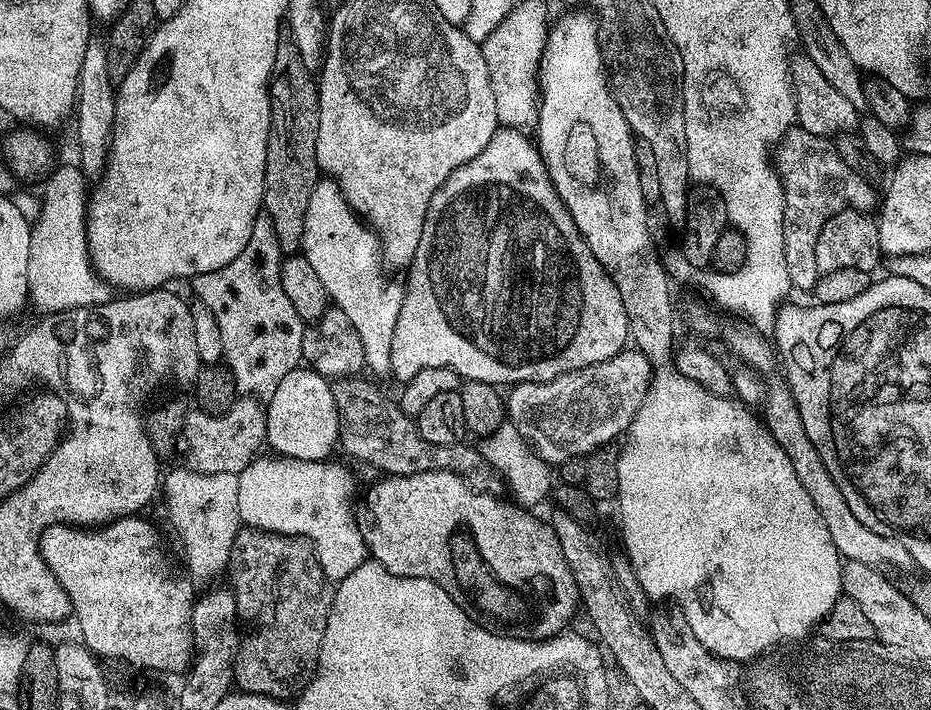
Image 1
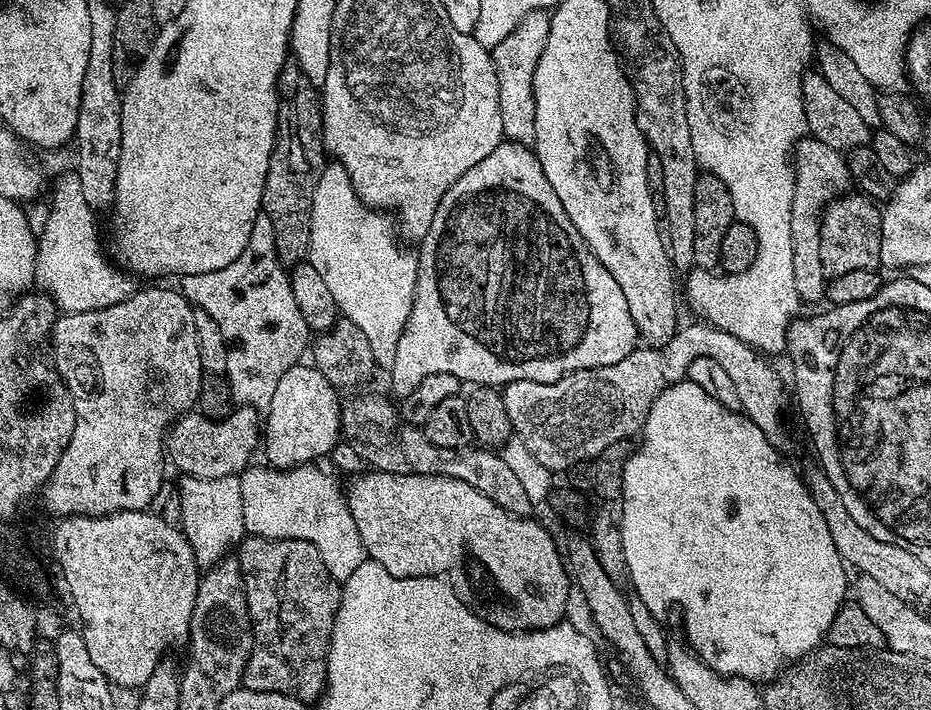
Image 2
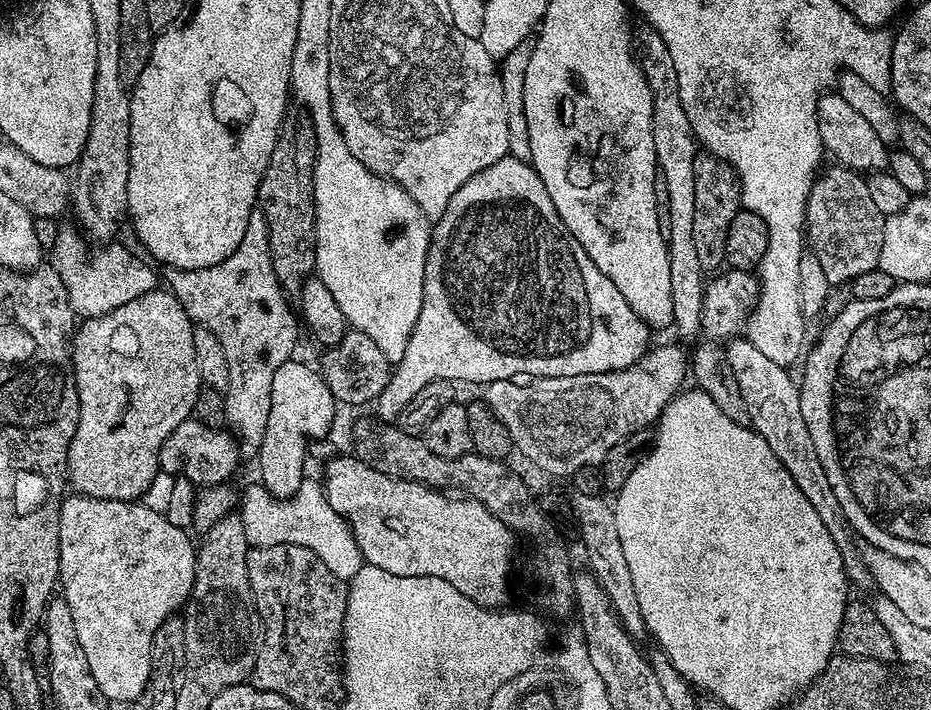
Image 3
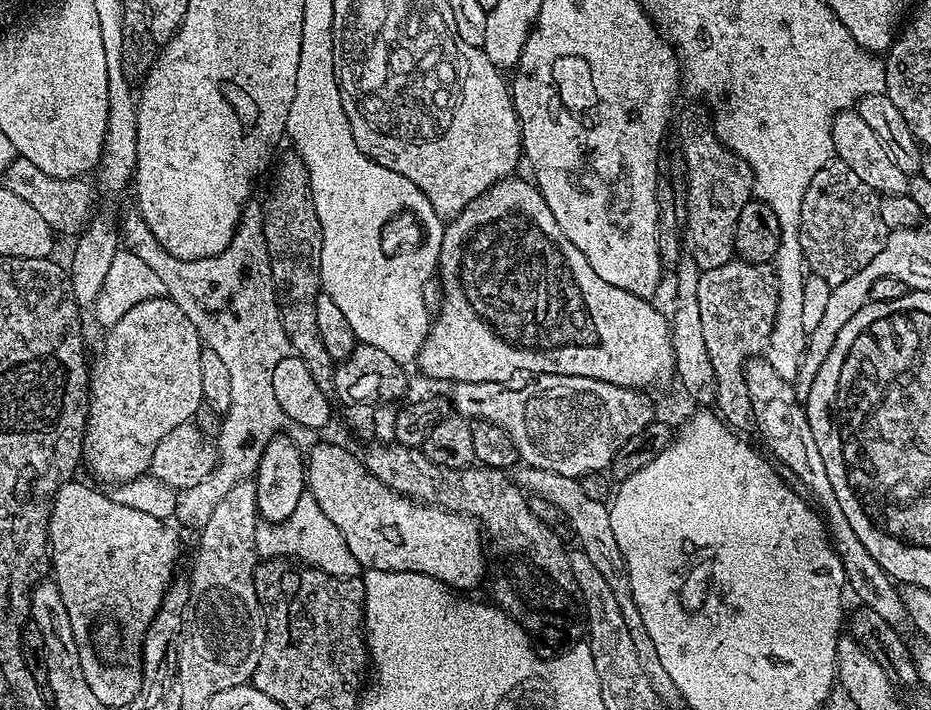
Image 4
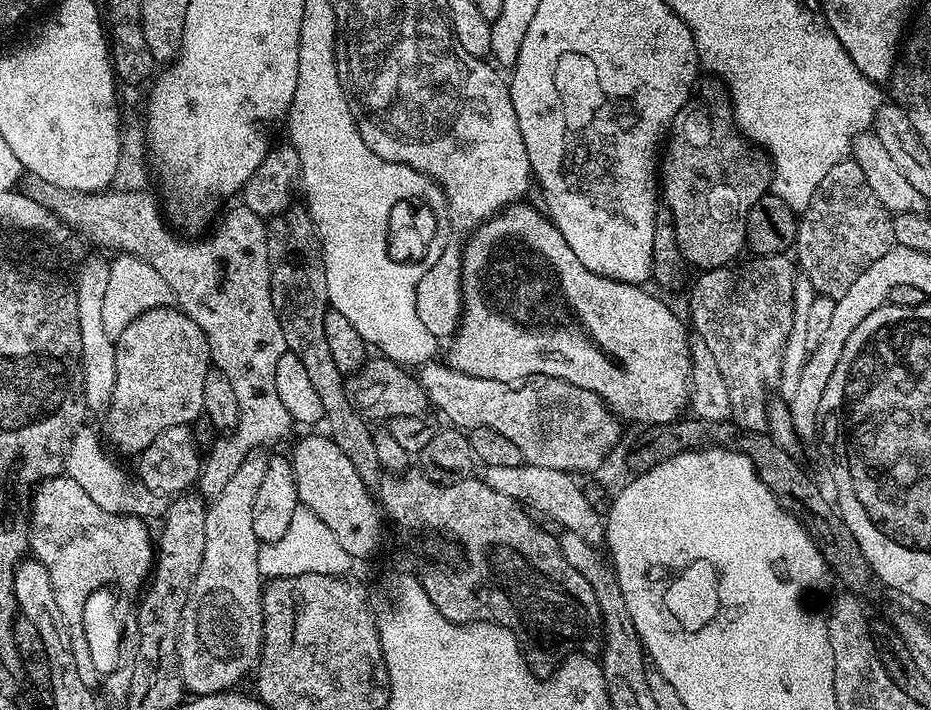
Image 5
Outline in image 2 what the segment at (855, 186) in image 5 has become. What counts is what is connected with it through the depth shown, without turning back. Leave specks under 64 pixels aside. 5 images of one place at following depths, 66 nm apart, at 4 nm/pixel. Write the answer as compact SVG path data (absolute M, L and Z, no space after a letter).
M845 194L832 201L820 217L820 253L824 275L828 278L850 274L850 270L876 270L881 267L881 209L863 194L852 195Z

